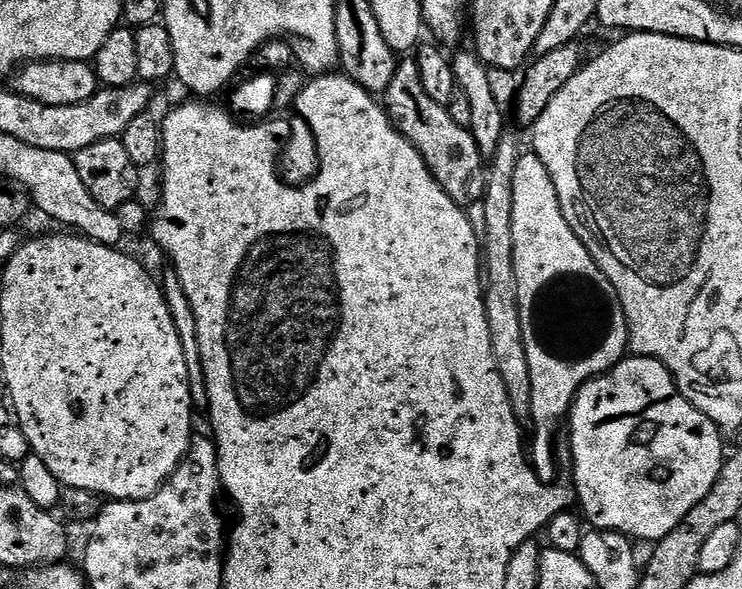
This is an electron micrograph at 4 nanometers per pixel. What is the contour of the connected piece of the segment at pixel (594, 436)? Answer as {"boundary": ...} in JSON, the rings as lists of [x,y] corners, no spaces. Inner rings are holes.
{"boundary":[[[629,355],[612,367],[610,371],[604,372],[601,376],[596,376],[592,380],[587,380],[578,390],[576,401],[572,403],[571,420],[572,438],[570,438],[570,445],[572,447],[572,459],[570,467],[572,467],[572,478],[570,480],[575,487],[578,508],[583,519],[593,529],[621,532],[622,535],[631,537],[636,542],[639,542],[639,540],[655,542],[666,538],[666,534],[670,534],[670,530],[674,530],[674,526],[681,524],[686,518],[686,514],[690,514],[690,510],[694,510],[694,506],[698,506],[698,502],[702,502],[702,498],[706,498],[706,494],[710,494],[710,486],[714,486],[714,482],[718,478],[726,459],[726,451],[724,452],[725,437],[717,428],[716,423],[680,393],[680,387],[676,385],[676,379],[673,378],[671,370],[665,364],[657,360],[651,360],[648,356]]]}

